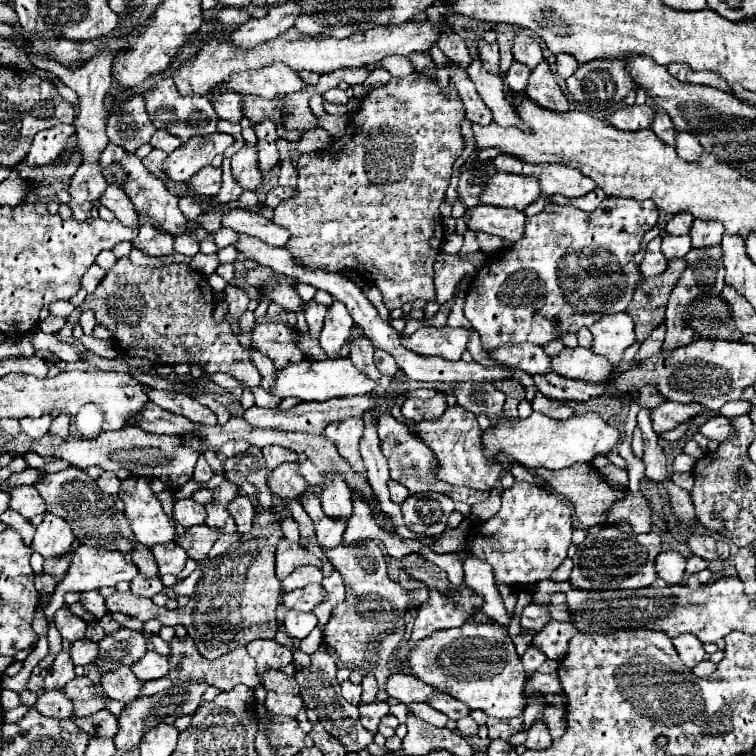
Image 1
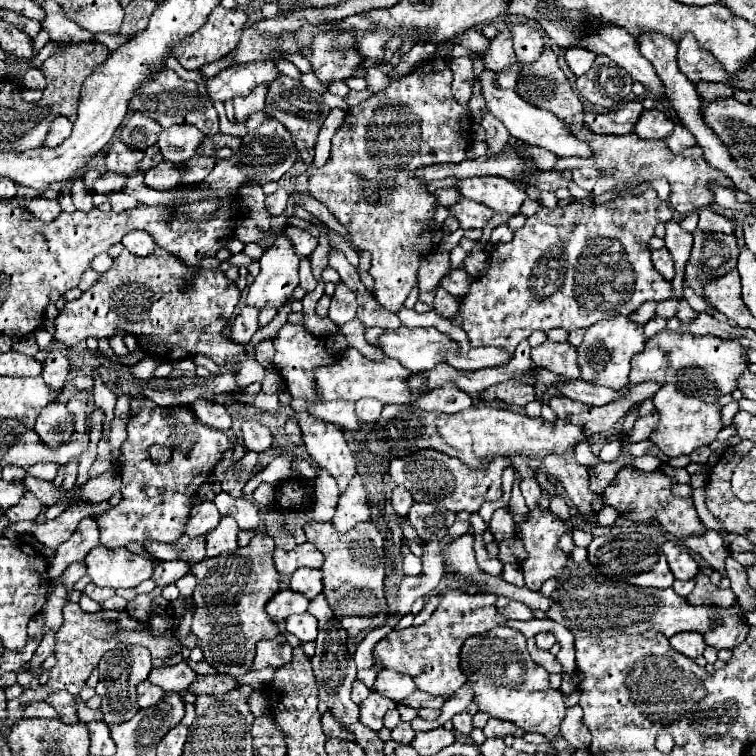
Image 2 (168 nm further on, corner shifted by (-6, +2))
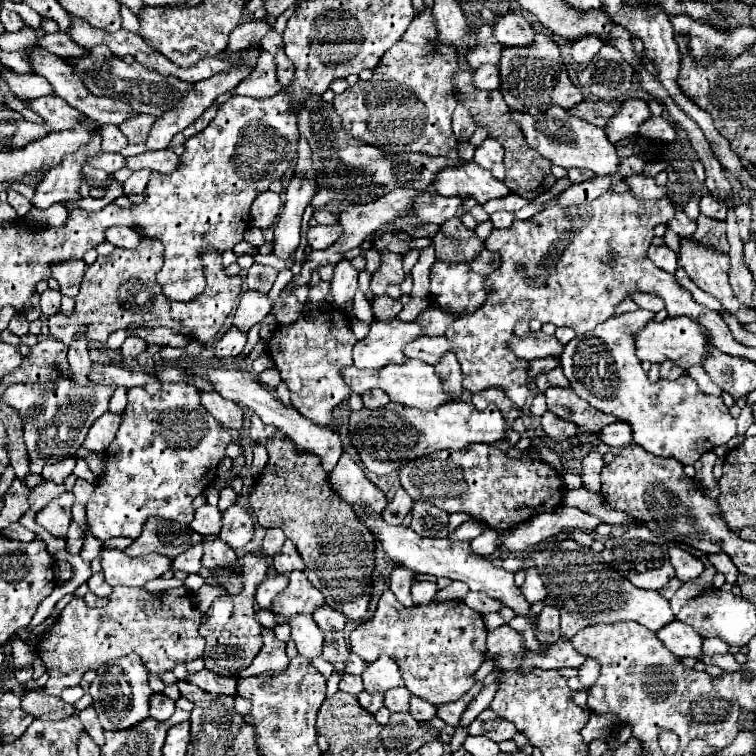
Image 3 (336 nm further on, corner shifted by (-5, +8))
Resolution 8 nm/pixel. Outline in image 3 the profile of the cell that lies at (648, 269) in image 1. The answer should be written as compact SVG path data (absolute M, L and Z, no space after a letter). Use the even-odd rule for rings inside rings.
M664 244L664 246L652 246L648 250L648 258L658 266L662 268L664 272L670 272L674 274L676 268L678 268L678 256Z

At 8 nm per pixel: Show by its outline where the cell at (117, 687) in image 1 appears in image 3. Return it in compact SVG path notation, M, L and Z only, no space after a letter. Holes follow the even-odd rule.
M152 694L150 696L150 716L154 716L156 720L168 720L174 714L176 706L174 700L170 700L164 694Z

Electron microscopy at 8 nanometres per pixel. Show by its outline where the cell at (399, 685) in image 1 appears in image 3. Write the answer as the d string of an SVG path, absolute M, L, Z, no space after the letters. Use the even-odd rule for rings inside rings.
M380 656L376 662L368 664L368 668L362 672L362 680L364 680L366 692L370 694L376 694L376 692L384 694L390 688L404 684L398 664L394 664L390 656Z

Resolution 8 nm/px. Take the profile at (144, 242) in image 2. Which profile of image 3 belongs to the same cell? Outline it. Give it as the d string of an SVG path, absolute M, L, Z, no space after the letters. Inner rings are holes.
M114 226L114 228L110 228L110 232L106 232L106 240L120 248L136 248L138 242L142 240L142 236L132 228Z

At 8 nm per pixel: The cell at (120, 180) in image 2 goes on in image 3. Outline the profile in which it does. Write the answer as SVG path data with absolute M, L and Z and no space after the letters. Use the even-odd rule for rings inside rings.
M98 152L96 156L90 156L88 164L90 164L90 166L94 166L94 168L104 170L106 174L114 174L116 170L120 170L120 168L124 168L124 166L126 166L126 160L124 160L124 156L122 156L122 154L116 154L116 152L114 152L114 154Z

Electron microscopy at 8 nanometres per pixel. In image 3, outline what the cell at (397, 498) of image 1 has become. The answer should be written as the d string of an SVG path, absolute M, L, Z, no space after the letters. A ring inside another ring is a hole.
M400 488L400 490L396 492L396 496L392 498L392 502L386 506L386 510L382 512L382 514L384 514L382 518L384 518L388 524L402 524L402 520L404 520L406 514L410 512L410 508L412 508L410 496L404 492L404 488Z

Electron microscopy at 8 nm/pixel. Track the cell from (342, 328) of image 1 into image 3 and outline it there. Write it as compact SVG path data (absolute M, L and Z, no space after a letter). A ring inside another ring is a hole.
M342 260L334 266L334 278L330 282L332 292L332 308L344 310L346 304L354 298L358 290L358 272L352 268L350 260Z

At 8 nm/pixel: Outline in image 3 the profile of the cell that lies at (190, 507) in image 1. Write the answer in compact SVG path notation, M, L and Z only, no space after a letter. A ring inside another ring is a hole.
M210 504L200 506L194 512L194 520L190 524L190 528L194 532L200 532L202 536L218 534L220 532L220 526L222 526L222 514L220 514L220 510L216 506L210 506Z

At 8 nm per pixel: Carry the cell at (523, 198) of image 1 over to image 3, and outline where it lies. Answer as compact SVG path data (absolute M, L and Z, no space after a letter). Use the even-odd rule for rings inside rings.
M470 162L462 168L446 168L436 176L434 188L442 196L462 196L474 198L480 204L492 198L504 198L510 190L504 182L496 180L490 170L480 168L476 162Z

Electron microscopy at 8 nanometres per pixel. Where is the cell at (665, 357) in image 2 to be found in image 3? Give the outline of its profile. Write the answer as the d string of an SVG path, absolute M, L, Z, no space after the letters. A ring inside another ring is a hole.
M686 316L666 318L662 322L648 322L646 328L642 328L642 332L638 332L638 336L636 336L636 356L642 362L662 364L662 362L670 360L676 366L680 366L686 374L692 366L702 366L704 364L710 346L712 346L710 334L698 322L694 322Z

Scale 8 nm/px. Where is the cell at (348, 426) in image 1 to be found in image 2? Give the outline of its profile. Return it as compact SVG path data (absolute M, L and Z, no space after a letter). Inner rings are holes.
M363 398L357 402L357 416L359 416L359 422L363 422L363 424L375 422L379 418L381 410L383 410L383 404L375 398Z

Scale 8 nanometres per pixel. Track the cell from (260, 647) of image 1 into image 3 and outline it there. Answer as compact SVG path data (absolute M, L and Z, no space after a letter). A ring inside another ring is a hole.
M264 628L262 630L262 640L264 640L264 644L262 644L258 656L254 658L254 662L240 672L242 678L244 676L256 676L256 674L262 674L262 672L268 672L268 670L280 672L288 666L286 644L274 636L274 630Z

